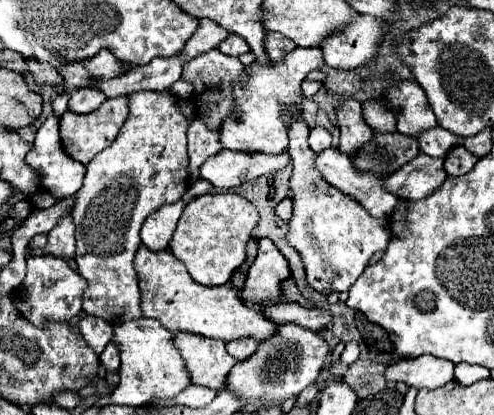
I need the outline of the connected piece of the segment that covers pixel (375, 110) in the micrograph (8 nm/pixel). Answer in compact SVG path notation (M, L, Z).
M365 100L361 106L363 106L363 118L373 130L379 130L379 132L395 130L393 112L389 108L385 108L379 100Z

